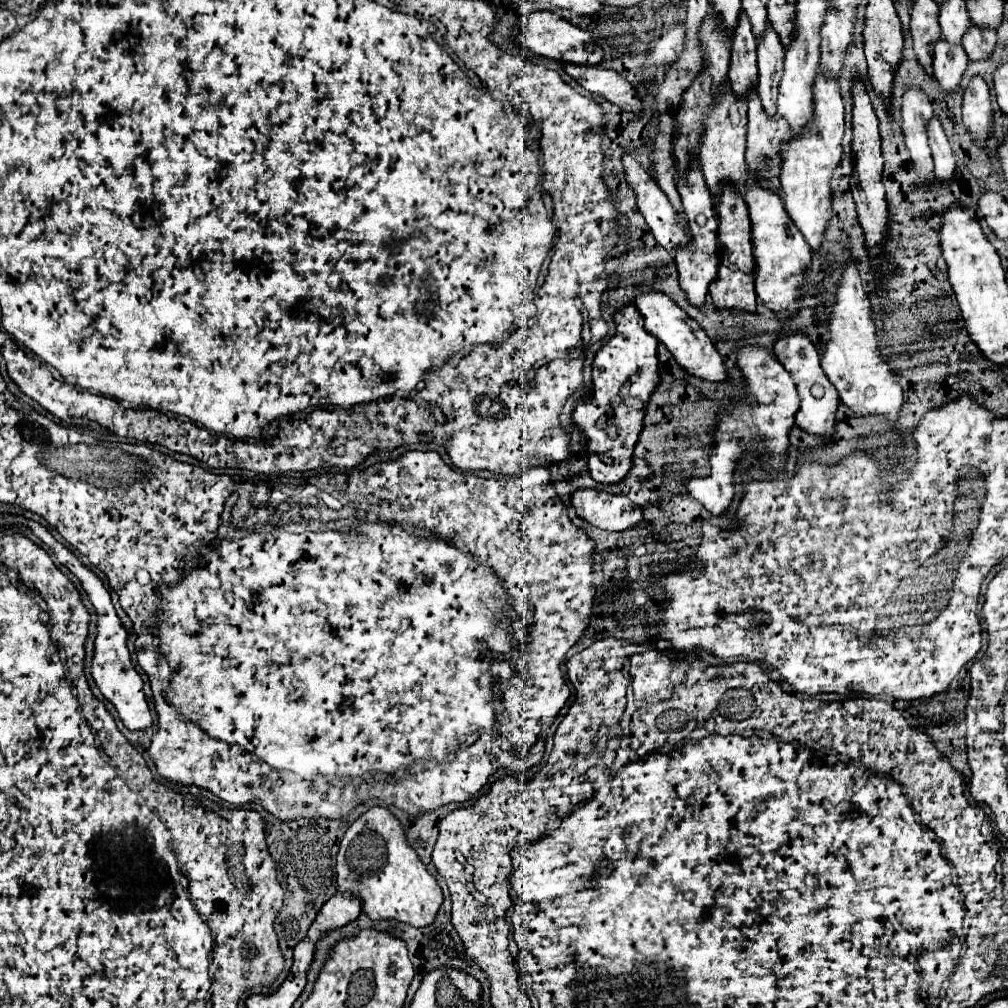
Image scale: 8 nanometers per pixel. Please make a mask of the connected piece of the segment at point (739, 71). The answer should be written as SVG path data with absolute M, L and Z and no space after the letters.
M740 11L740 23L732 33L732 51L730 51L730 69L728 79L732 81L732 91L746 97L748 87L758 81L756 69L756 39L744 11Z

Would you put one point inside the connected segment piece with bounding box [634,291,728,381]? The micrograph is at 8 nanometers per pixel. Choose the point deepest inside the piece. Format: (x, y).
(688, 342)

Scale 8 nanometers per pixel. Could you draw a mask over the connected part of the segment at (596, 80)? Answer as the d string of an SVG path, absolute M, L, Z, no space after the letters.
M568 63L564 69L586 91L604 97L606 101L618 105L622 111L640 113L642 103L638 101L632 85L626 79L622 79L616 71L602 69L602 67L576 67L572 63Z

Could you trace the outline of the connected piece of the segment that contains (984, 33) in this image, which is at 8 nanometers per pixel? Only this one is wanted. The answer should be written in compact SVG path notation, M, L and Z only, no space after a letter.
M976 23L968 27L962 39L962 47L966 49L970 61L986 59L992 53L994 43L996 43L996 31L992 31L990 27L976 27Z

